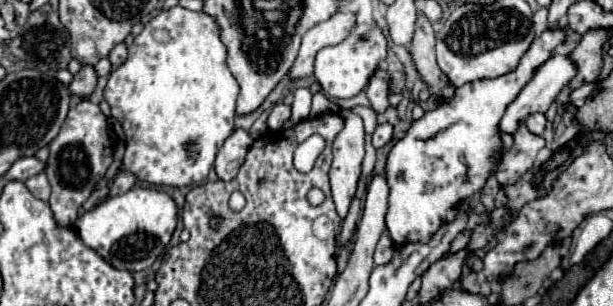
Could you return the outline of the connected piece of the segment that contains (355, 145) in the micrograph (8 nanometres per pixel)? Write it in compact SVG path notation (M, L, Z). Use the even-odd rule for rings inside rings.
M339 111L345 119L345 127L333 141L333 165L329 171L331 193L341 219L345 219L349 205L355 197L361 161L365 155L365 129L363 119L353 111Z

